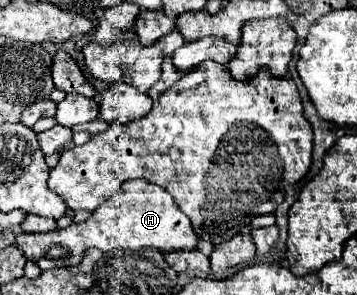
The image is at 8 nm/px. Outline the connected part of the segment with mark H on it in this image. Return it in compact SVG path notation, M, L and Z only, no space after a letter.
M146 180L124 182L106 202L102 202L88 220L72 224L68 228L58 228L44 234L20 234L16 246L26 254L28 260L36 262L40 270L74 266L82 262L88 248L108 250L140 250L156 248L160 252L192 250L196 248L198 236L190 226L186 214L180 212L174 198L160 186Z

